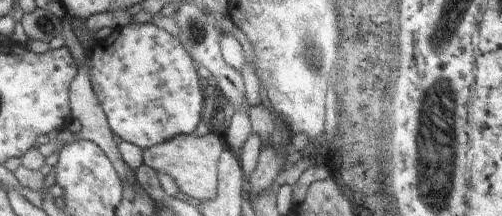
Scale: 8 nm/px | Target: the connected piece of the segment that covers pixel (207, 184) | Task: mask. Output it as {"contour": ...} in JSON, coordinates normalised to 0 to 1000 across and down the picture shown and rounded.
{"contour":[[[422,611],[400,634],[392,625],[361,625],[333,662],[301,681],[287,699],[287,750],[313,801],[341,810],[361,856],[365,894],[404,926],[434,917],[438,852],[438,773],[444,708],[452,690],[446,620]]]}

